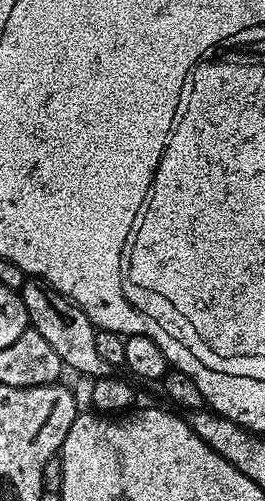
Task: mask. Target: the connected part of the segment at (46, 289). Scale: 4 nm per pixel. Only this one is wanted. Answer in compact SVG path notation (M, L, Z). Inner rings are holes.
M35 277L25 278L22 289L18 292L24 302L30 327L42 335L43 340L51 346L63 366L76 375L88 374L95 379L111 376L114 369L106 361L102 361L98 348L94 346L94 337L98 328L82 313L77 303L72 303L62 293L58 293L48 283Z

